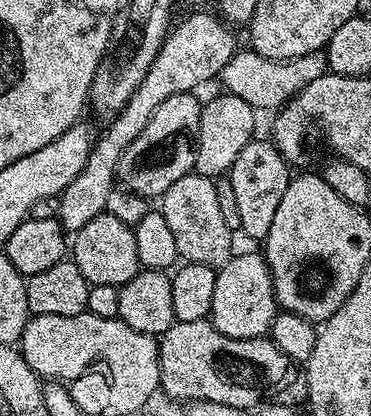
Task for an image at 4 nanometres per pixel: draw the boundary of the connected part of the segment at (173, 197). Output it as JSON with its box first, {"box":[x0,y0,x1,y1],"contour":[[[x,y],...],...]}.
{"box":[158,171,234,271],"contour":[[[195,171],[182,175],[182,179],[170,183],[158,198],[158,211],[166,219],[174,234],[174,247],[177,254],[189,265],[205,265],[219,271],[234,255],[232,237],[234,230],[226,227],[220,213],[218,191],[215,180],[203,177]]]}

